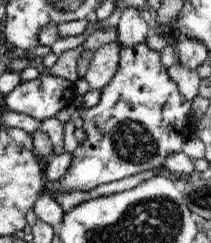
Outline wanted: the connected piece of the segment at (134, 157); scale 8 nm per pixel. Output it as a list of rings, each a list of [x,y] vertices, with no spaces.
[[[147,44],[137,46],[119,45],[119,68],[115,76],[100,88],[99,102],[87,110],[83,118],[83,131],[87,137],[78,142],[72,156],[72,163],[67,169],[63,180],[59,180],[59,193],[67,191],[88,191],[98,184],[115,182],[134,174],[163,166],[165,158],[182,151],[183,144],[193,134],[190,126],[192,102],[187,100],[178,89],[176,82],[171,80],[168,69],[161,64],[160,52],[151,50]]]

